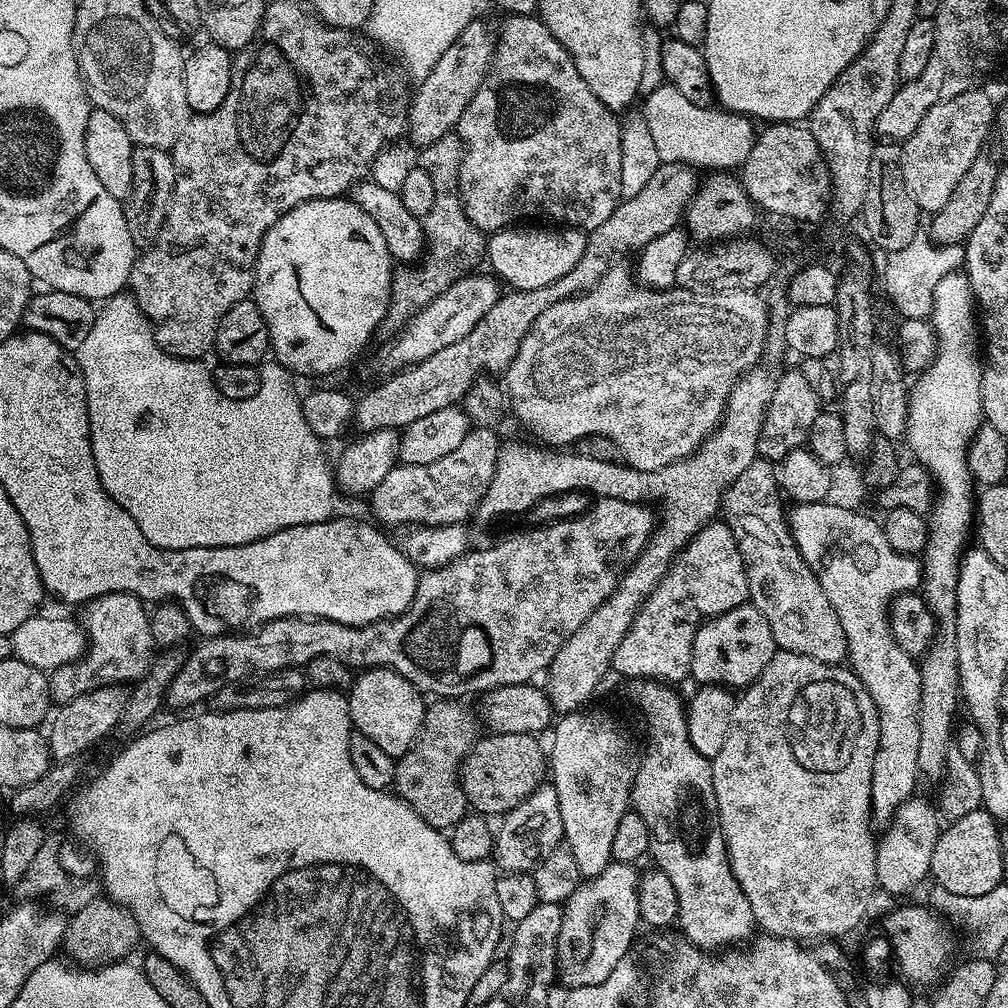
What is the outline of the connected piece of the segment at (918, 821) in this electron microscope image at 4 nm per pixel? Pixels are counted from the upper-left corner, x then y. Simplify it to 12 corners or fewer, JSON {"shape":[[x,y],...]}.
{"shape":[[913,798],[876,844],[876,883],[908,892],[929,879],[941,817]]}

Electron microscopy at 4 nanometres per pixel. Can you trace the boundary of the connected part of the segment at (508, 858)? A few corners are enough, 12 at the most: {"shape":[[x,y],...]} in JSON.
{"shape":[[541,784],[494,836],[505,873],[531,873],[564,838],[556,789]]}

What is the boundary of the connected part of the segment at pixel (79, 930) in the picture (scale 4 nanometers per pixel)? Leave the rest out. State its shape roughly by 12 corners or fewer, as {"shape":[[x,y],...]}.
{"shape":[[89,899],[63,951],[80,966],[123,961],[141,943],[129,908]]}

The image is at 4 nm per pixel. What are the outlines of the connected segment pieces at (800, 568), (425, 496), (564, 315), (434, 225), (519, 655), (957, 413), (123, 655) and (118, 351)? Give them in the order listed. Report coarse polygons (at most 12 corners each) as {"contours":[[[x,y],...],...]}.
{"contours":[[[758,458],[724,491],[777,649],[843,665],[846,634]],[[473,427],[426,466],[397,463],[370,494],[379,523],[464,524],[502,440]],[[613,266],[530,326],[510,412],[548,446],[684,460],[761,363],[756,290]],[[464,143],[419,149],[434,182],[422,262],[392,273],[395,334],[486,256],[460,197]],[[644,502],[469,550],[400,616],[210,636],[188,708],[319,656],[432,698],[535,681],[658,523]],[[967,275],[933,290],[906,441],[935,481],[921,587],[953,625],[974,528],[982,336]],[[145,601],[83,605],[87,651],[48,676],[57,705],[143,678],[157,651]],[[131,294],[75,349],[102,486],[159,548],[333,519],[293,373],[231,400]]]}

